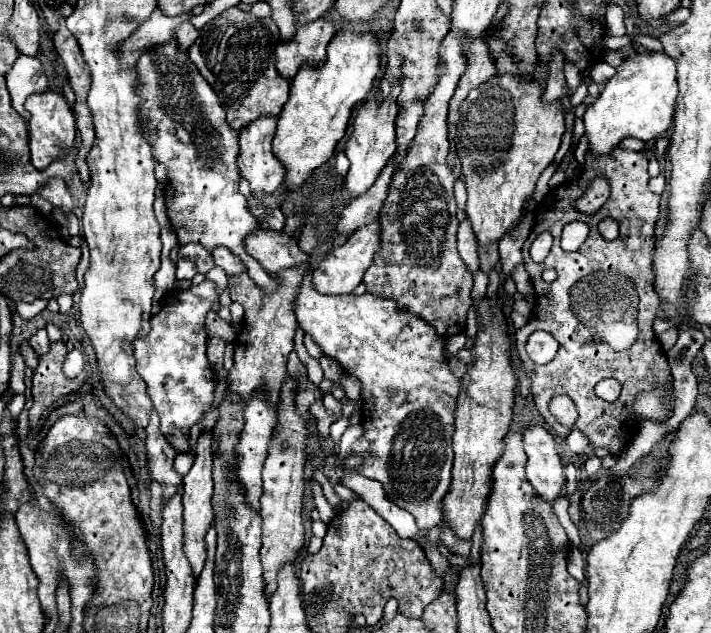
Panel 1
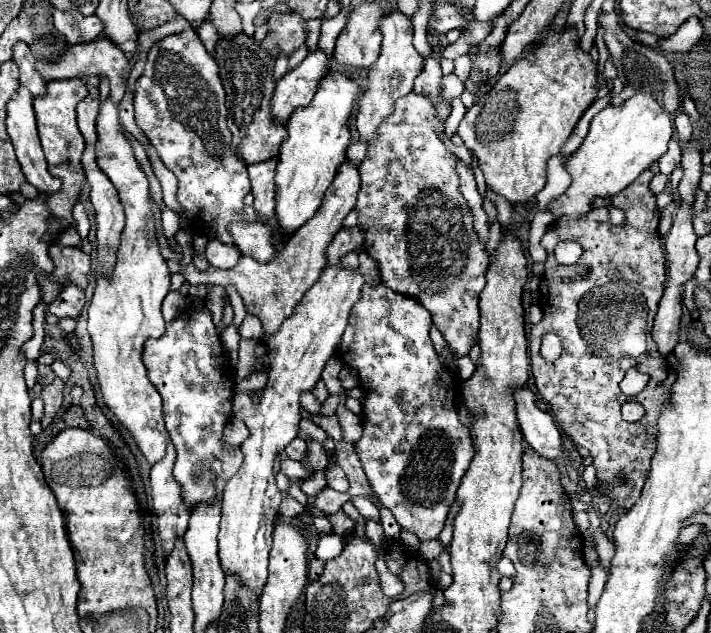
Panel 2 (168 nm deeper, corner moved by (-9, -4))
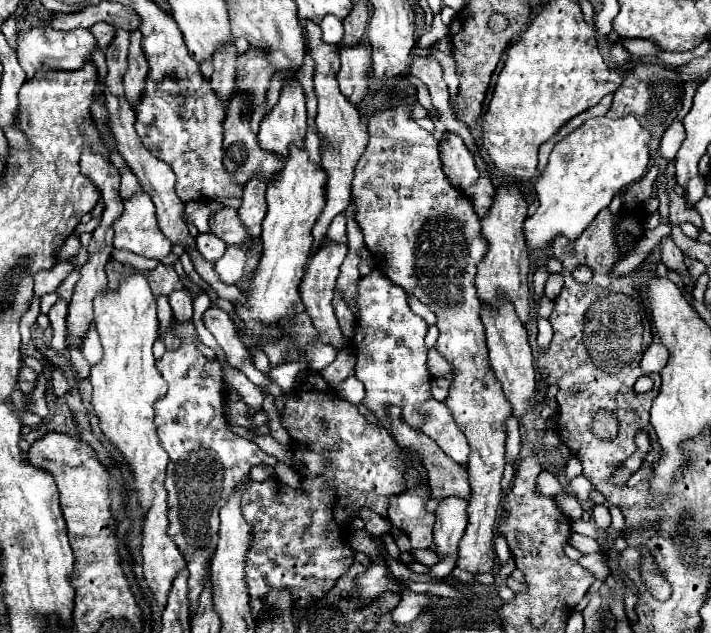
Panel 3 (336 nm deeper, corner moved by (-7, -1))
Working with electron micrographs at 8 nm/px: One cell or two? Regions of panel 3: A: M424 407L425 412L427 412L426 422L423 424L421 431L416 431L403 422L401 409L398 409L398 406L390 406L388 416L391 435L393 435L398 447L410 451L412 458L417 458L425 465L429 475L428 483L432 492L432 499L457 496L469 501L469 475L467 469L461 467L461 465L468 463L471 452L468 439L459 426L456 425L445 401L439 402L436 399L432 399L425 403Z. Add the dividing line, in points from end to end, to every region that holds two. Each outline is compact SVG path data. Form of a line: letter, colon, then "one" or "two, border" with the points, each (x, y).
A: two, border (422, 430), (443, 451), (457, 463), (461, 464)

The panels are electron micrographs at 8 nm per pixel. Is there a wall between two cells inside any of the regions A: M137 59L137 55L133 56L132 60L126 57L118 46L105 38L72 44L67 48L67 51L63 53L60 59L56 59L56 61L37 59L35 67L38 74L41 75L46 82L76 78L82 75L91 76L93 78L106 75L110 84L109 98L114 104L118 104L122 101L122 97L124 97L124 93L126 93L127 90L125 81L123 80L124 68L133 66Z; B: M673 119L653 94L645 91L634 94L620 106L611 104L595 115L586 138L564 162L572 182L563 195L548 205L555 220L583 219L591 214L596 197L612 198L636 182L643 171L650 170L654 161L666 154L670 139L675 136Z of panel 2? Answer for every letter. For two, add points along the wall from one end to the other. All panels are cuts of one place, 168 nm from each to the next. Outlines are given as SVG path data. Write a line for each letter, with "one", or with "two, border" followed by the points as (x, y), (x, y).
A: one
B: one

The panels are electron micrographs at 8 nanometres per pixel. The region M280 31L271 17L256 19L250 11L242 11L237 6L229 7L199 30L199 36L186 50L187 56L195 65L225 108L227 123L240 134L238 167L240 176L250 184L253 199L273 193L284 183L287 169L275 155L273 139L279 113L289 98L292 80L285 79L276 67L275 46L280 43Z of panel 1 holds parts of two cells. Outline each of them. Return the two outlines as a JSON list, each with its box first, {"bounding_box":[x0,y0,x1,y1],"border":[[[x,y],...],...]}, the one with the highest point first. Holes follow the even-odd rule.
[{"bounding_box":[186,7,292,131],"border":[[[229,7],[199,30],[199,36],[186,50],[225,108],[227,123],[235,131],[246,127],[261,115],[281,113],[289,98],[292,80],[285,79],[276,67],[275,46],[280,31],[271,17],[256,19],[250,11]]]},{"bounding_box":[238,115,287,199],"border":[[[261,115],[238,131],[240,134],[238,167],[240,176],[249,181],[253,199],[275,192],[284,183],[287,175],[287,169],[275,155],[273,147],[277,122],[277,115]]]}]

